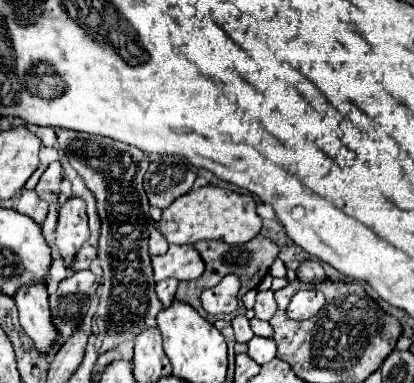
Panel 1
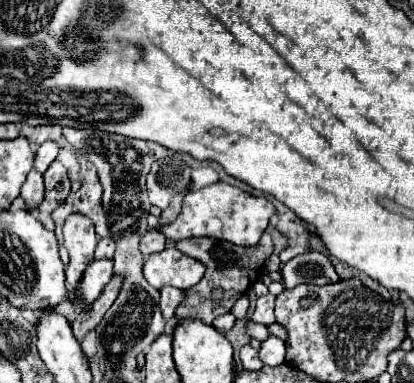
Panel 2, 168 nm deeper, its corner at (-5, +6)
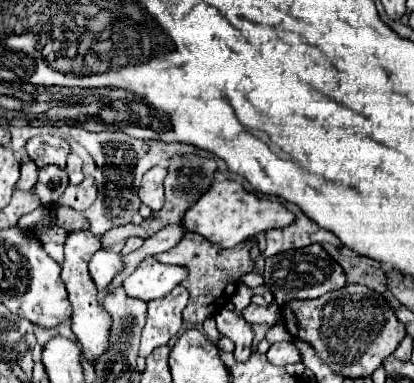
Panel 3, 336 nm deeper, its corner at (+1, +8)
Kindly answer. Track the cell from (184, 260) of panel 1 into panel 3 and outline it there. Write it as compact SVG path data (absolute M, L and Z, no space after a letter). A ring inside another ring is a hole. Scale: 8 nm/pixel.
M153 256L145 258L139 268L123 282L123 288L129 296L141 298L145 302L169 294L175 286L185 280L185 268L177 264L161 264Z

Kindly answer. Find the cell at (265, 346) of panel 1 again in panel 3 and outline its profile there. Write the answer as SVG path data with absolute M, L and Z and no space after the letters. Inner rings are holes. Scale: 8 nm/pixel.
M279 342L279 344L271 344L271 348L267 350L267 360L275 366L285 366L285 364L293 364L299 362L299 350L295 348L293 342Z

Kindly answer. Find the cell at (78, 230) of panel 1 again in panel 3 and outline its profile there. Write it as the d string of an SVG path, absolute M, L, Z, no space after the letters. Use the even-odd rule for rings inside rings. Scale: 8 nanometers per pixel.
M73 230L67 234L65 240L65 260L63 260L63 270L61 270L61 280L67 286L67 294L69 294L69 302L73 308L71 314L71 322L73 322L73 332L77 336L77 342L81 344L83 356L87 360L97 360L107 348L107 338L109 338L109 326L111 326L111 316L103 310L101 306L101 298L99 298L99 290L95 288L89 270L87 270L87 262L91 260L91 256L101 248L101 242L97 236L91 234L91 230Z

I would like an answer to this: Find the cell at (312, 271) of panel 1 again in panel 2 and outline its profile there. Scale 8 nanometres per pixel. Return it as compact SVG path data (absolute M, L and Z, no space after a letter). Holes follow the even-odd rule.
M309 250L305 254L291 258L289 262L281 264L279 272L283 276L283 284L287 290L291 290L299 284L325 286L325 284L339 282L339 276L337 276L333 264L329 262L329 258L317 250Z

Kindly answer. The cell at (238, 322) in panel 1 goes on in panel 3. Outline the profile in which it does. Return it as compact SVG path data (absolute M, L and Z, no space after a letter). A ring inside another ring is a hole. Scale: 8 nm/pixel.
M277 322L273 328L267 330L265 340L271 342L271 344L273 344L273 342L285 342L285 340L291 340L291 334L285 330L285 326L283 326L281 322Z

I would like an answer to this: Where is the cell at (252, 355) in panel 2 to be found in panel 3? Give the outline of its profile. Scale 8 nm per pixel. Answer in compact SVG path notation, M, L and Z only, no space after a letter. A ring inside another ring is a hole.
M223 308L221 312L215 314L217 326L225 326L225 336L229 336L235 344L235 360L237 362L245 362L251 356L251 340L253 340L253 332L251 332L251 324L247 324L239 314Z

